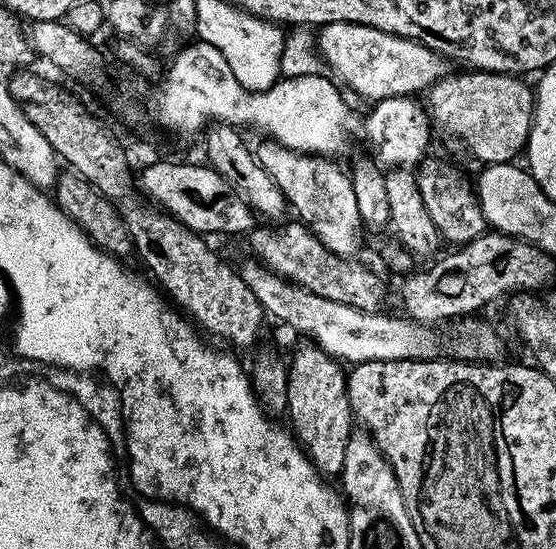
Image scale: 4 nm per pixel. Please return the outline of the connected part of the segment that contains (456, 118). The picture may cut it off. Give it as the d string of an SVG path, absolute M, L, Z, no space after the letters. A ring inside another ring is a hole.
M485 70L462 73L466 74L451 73L425 91L429 121L431 118L444 133L459 138L479 158L479 163L514 162L530 139L535 91L512 74L491 74Z

